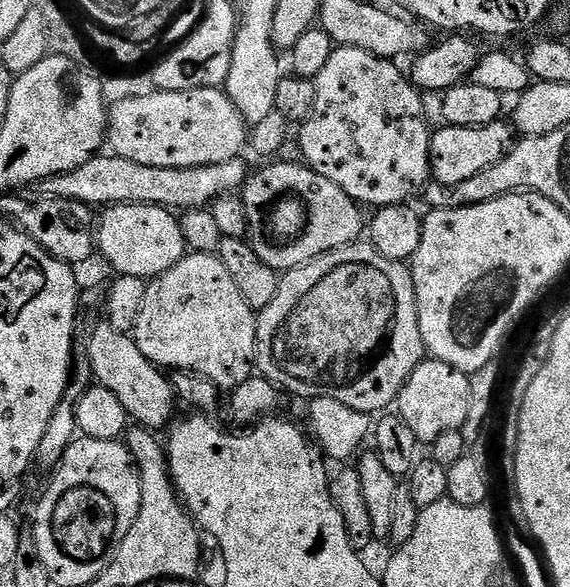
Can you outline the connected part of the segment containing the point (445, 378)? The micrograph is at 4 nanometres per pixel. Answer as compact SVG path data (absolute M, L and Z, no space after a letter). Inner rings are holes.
M428 357L409 376L397 399L397 413L413 428L413 436L420 444L430 444L445 432L461 430L469 416L471 375Z

